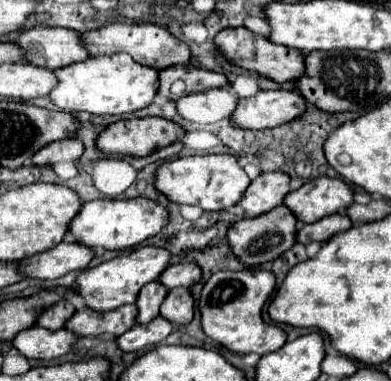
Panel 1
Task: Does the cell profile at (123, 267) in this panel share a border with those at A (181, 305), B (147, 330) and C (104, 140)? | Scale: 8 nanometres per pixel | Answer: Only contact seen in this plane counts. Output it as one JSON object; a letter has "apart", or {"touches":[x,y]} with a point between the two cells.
{"A":"apart","B":"apart","C":"apart"}

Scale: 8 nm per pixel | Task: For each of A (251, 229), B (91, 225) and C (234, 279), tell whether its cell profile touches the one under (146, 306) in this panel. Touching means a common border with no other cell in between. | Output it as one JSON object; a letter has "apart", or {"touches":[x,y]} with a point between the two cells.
{"A":"apart","B":"apart","C":"apart"}

